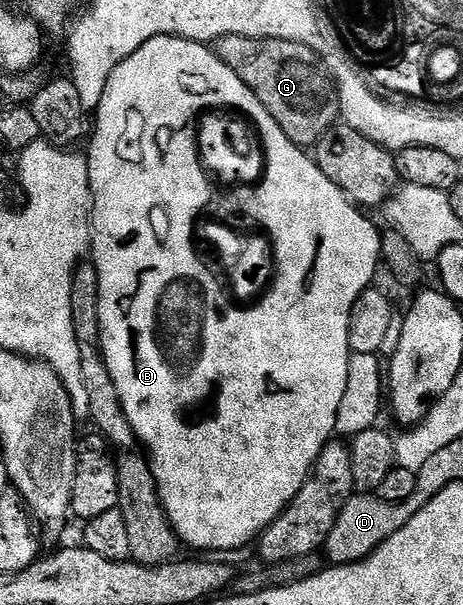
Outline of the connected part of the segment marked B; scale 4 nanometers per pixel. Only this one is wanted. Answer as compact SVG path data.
M155 37L134 55L127 57L110 75L108 82L104 84L102 99L98 107L94 110L96 117L96 130L91 130L90 137L93 137L92 146L86 149L88 158L88 174L90 175L90 187L92 188L92 248L90 250L90 261L96 271L96 302L98 303L98 323L100 324L100 350L104 353L104 362L110 371L110 379L118 391L118 399L122 403L122 411L130 423L130 427L136 433L136 440L142 446L146 454L146 460L152 468L152 475L156 480L156 490L160 492L160 504L168 512L170 523L174 527L177 538L184 541L192 549L209 549L209 554L220 555L223 549L240 549L243 545L248 545L257 540L264 532L270 522L276 520L276 516L283 511L298 495L298 491L304 486L304 480L312 472L314 463L328 442L333 440L336 433L336 416L338 406L342 403L342 394L346 392L346 371L348 370L348 359L350 350L348 348L348 332L350 331L350 311L358 299L373 284L376 277L376 268L379 270L382 265L380 256L381 230L376 230L376 225L368 217L363 217L361 210L353 205L352 200L344 194L337 185L330 183L326 175L316 166L315 160L308 157L303 148L295 145L278 127L274 115L258 103L258 95L222 63L222 59L207 44L198 41L187 41L185 37Z

